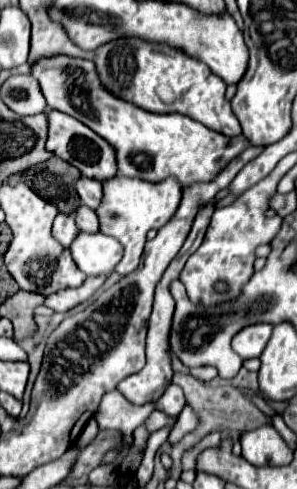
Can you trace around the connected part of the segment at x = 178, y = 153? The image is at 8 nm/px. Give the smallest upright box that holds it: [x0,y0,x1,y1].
[31,55,251,187]

